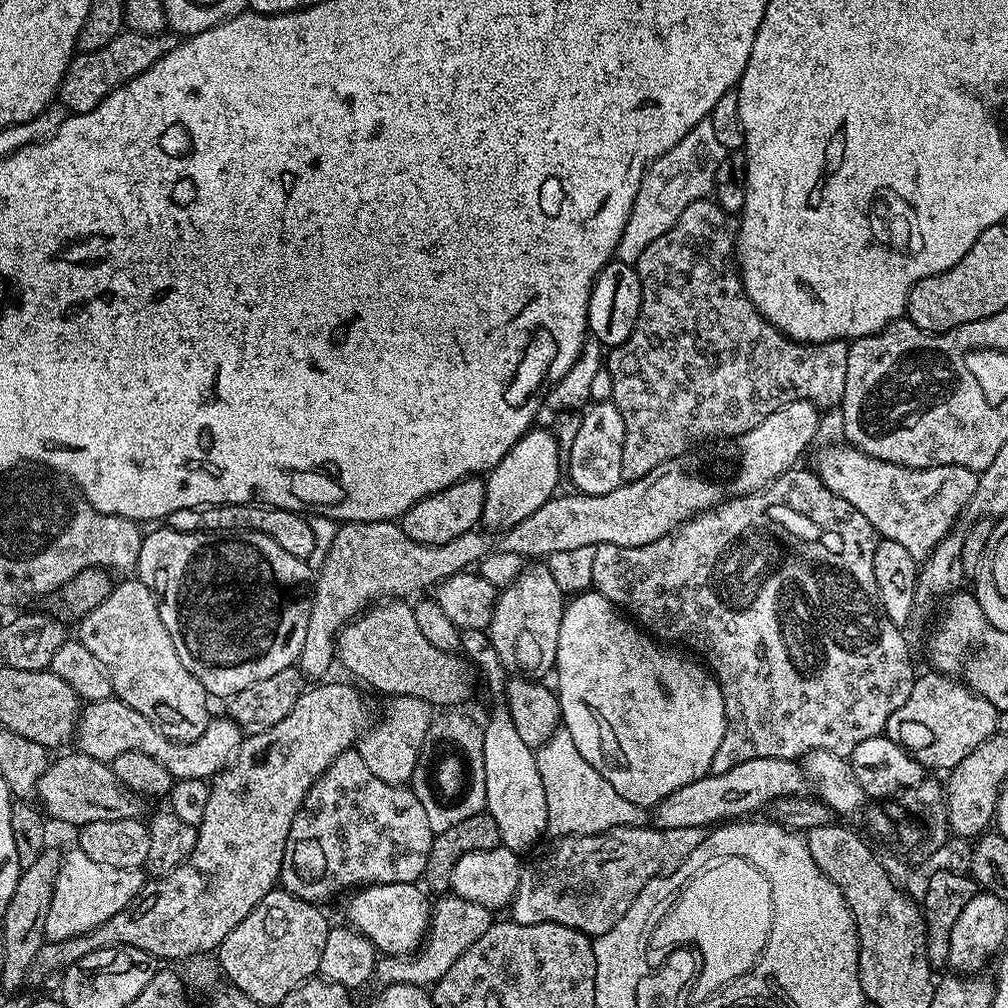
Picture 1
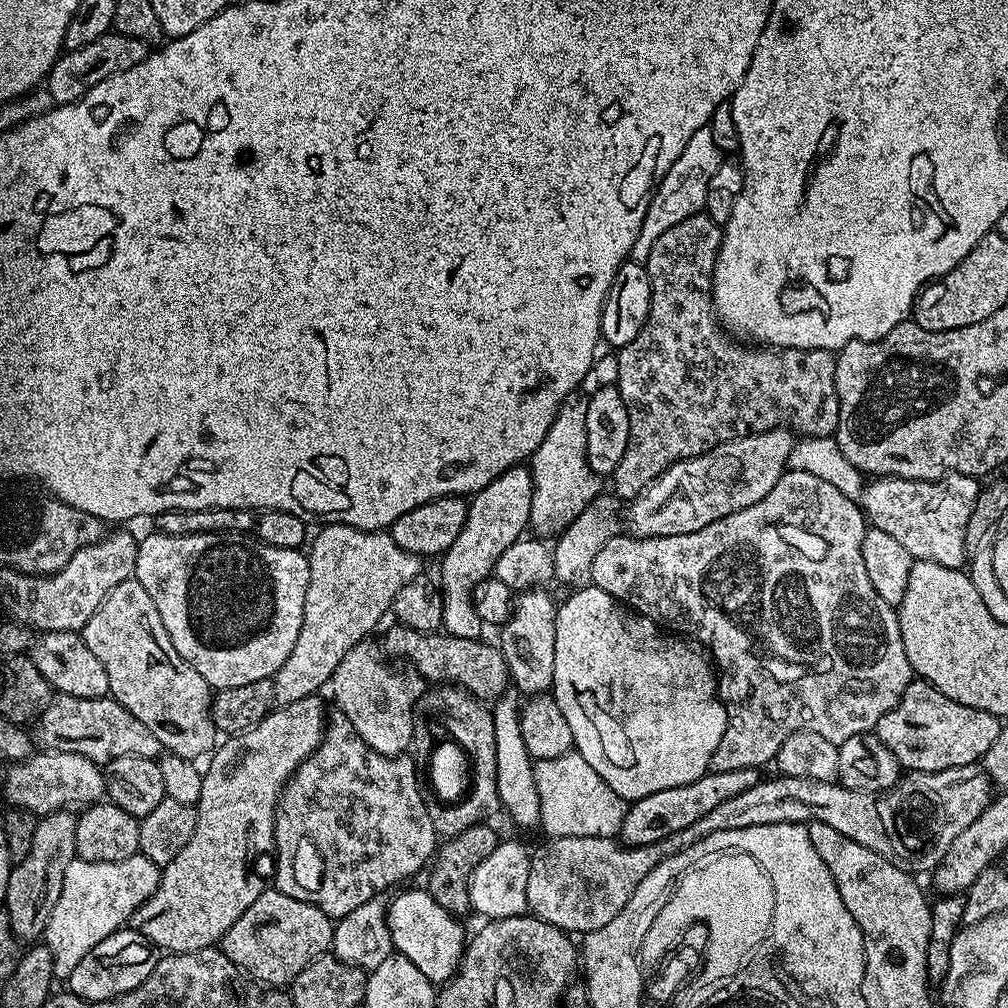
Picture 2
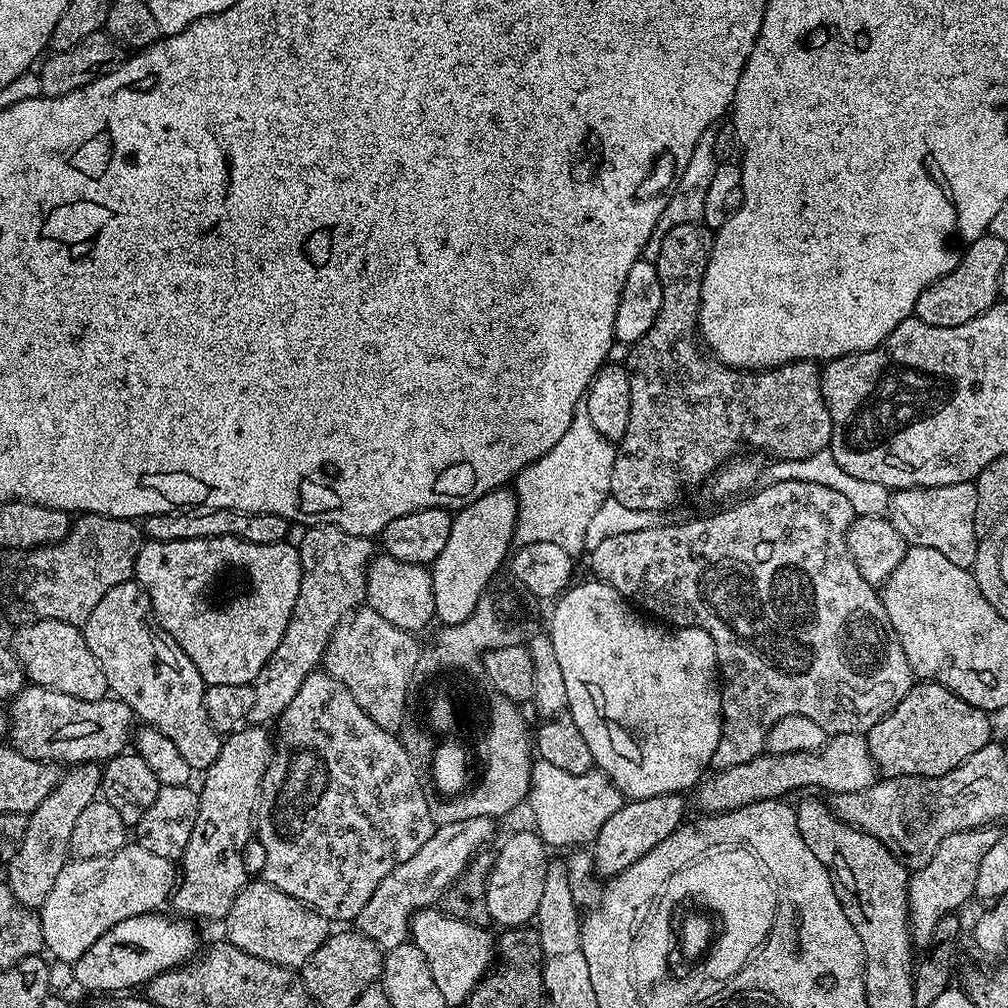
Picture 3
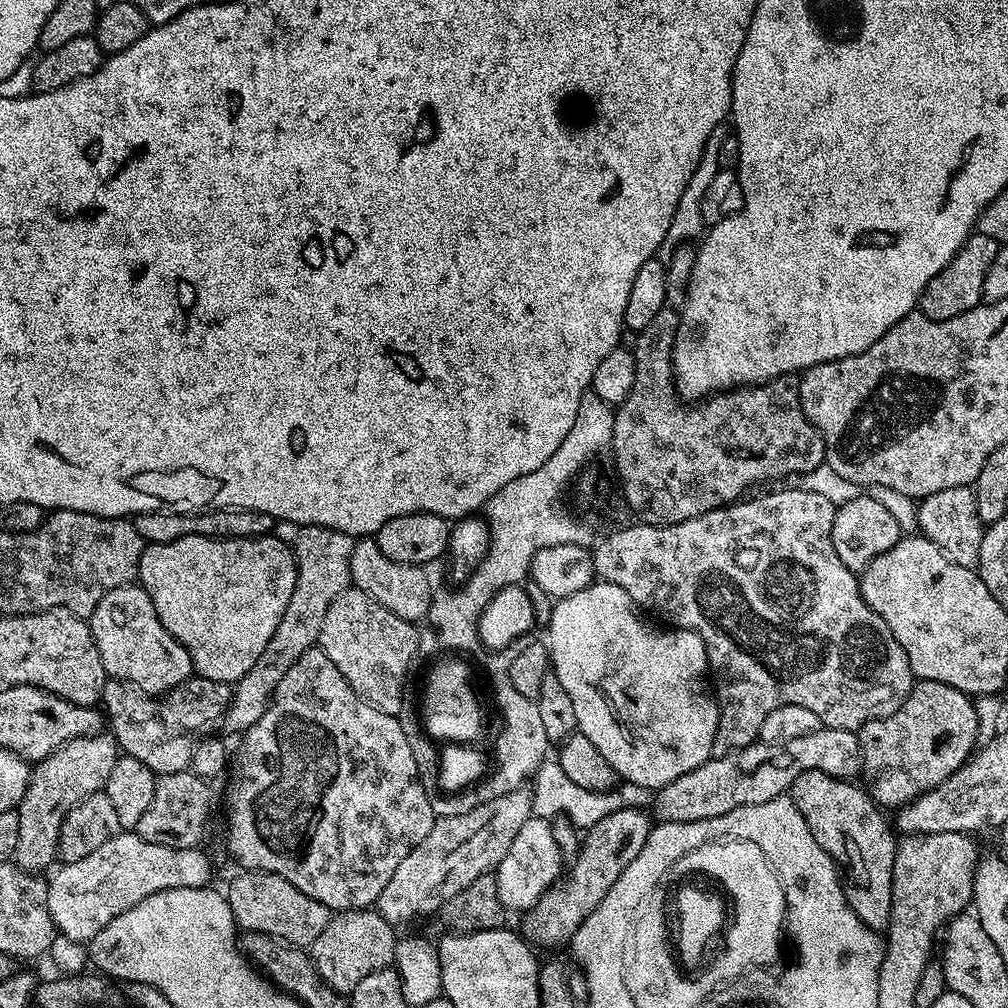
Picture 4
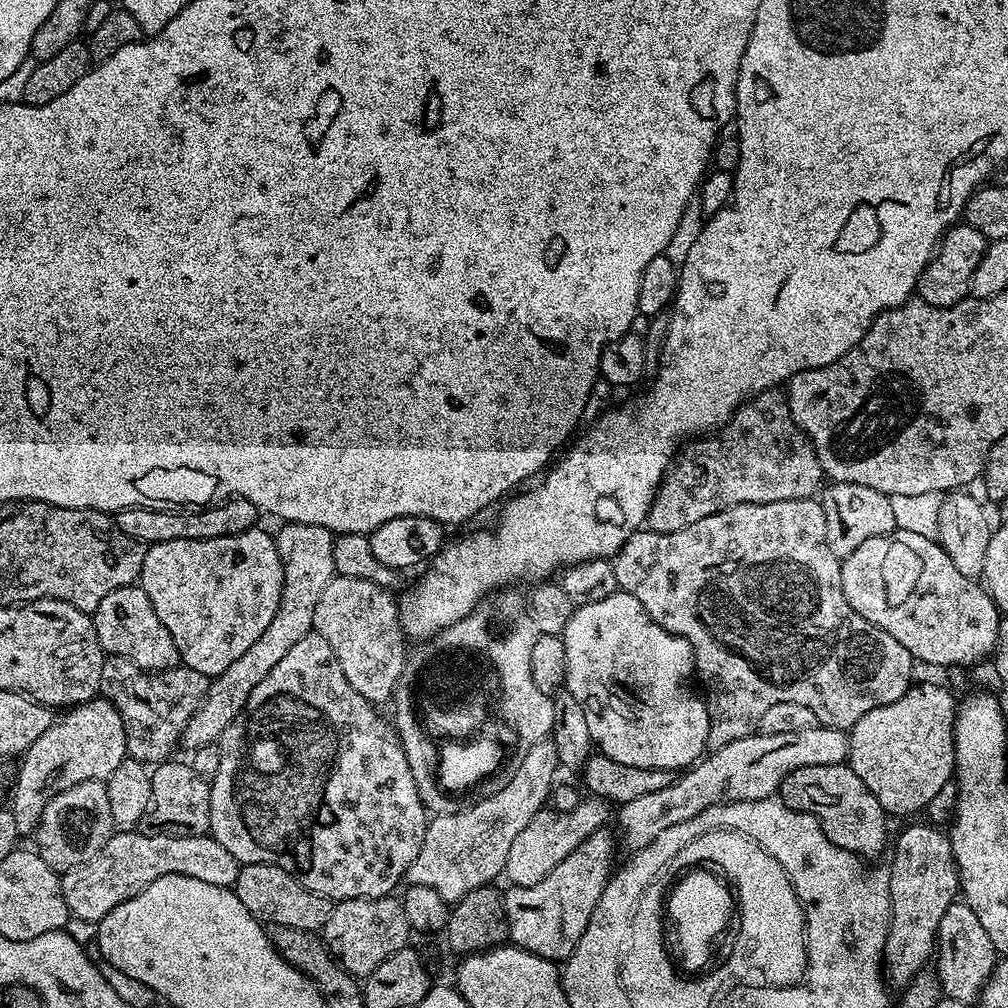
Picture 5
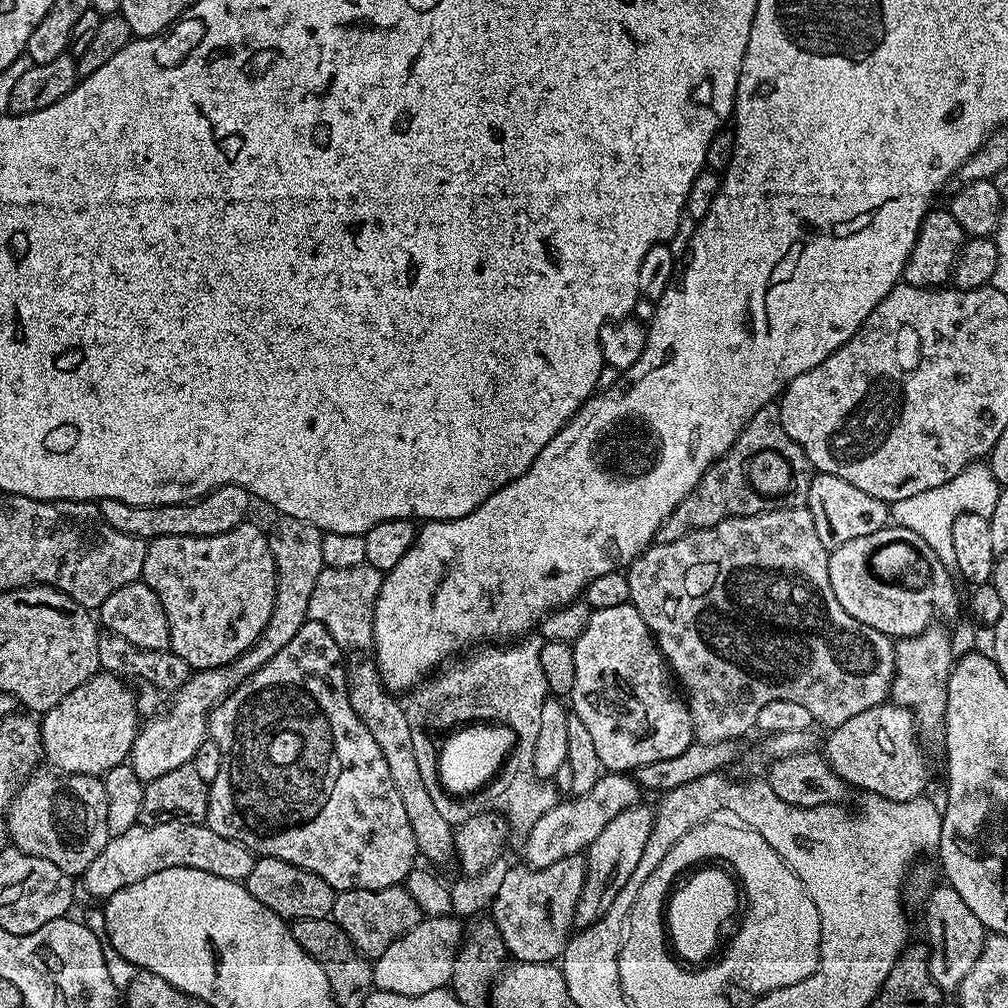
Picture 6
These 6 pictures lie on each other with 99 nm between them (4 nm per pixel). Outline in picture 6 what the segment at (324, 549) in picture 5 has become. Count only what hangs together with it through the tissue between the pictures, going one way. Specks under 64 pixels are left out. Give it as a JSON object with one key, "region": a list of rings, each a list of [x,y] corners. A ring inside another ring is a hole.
{"region":[[[280,516],[273,522],[272,529],[267,529],[266,535],[276,567],[276,597],[270,622],[255,644],[237,660],[217,668],[193,671],[171,703],[137,731],[130,763],[140,780],[147,782],[162,778],[162,774],[170,774],[170,770],[178,770],[178,766],[192,763],[198,746],[209,739],[208,716],[213,708],[221,704],[241,682],[250,678],[250,674],[270,662],[270,658],[274,658],[274,654],[278,654],[278,650],[282,650],[282,646],[286,646],[286,642],[290,642],[290,638],[294,638],[294,634],[298,634],[307,622],[310,593],[314,590],[314,582],[318,582],[318,574],[322,574],[325,567],[322,562],[324,533],[318,526],[302,522],[302,518]]]}

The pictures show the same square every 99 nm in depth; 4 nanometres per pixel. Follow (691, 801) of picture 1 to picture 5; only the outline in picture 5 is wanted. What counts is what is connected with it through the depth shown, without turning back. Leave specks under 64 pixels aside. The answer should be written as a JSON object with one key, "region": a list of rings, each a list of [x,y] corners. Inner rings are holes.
{"region":[[[605,826],[594,830],[594,834],[574,846],[542,882],[521,888],[512,886],[509,892],[503,893],[508,935],[515,947],[553,962],[567,960],[574,946],[578,946],[578,938],[582,938],[582,930],[586,930],[586,922],[590,922],[590,914],[594,914],[594,906],[598,906],[602,890],[606,890],[614,871],[612,855],[616,844],[618,848],[618,840],[610,829]]]}

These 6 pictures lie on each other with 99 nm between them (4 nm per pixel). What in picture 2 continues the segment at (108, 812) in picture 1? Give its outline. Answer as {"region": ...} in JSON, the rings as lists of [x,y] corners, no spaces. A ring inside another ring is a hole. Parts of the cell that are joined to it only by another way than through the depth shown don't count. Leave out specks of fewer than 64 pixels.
{"region":[[[40,750],[27,760],[15,761],[9,768],[12,769],[4,784],[4,796],[9,800],[7,803],[11,807],[34,812],[37,817],[65,810],[83,810],[101,803],[106,796],[101,765],[82,754]]]}

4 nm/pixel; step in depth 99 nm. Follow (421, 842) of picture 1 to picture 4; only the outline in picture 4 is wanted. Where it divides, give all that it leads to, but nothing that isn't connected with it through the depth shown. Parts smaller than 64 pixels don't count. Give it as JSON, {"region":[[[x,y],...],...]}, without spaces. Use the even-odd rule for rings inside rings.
{"region":[[[314,646],[310,650],[306,650],[295,662],[294,666],[290,666],[290,670],[286,670],[286,674],[282,674],[282,682],[278,682],[278,686],[272,695],[272,701],[266,706],[266,710],[262,714],[262,718],[258,718],[247,732],[243,733],[240,749],[235,749],[234,763],[230,768],[230,776],[232,772],[232,785],[228,788],[228,852],[234,859],[240,863],[239,867],[244,870],[259,870],[261,872],[273,872],[282,878],[286,878],[286,882],[290,882],[294,886],[298,886],[298,890],[302,890],[302,894],[310,894],[310,898],[314,898],[314,902],[322,902],[322,906],[331,908],[333,913],[348,912],[351,908],[366,908],[375,905],[377,898],[382,894],[382,890],[386,887],[386,882],[390,882],[394,870],[398,870],[398,865],[402,863],[402,858],[406,858],[406,854],[410,854],[410,850],[414,850],[414,846],[418,846],[418,842],[422,842],[422,838],[426,838],[426,834],[430,834],[430,830],[438,817],[434,810],[430,808],[430,801],[427,798],[426,790],[422,788],[422,782],[419,778],[418,767],[415,766],[414,755],[410,751],[409,743],[402,732],[397,717],[379,712],[374,706],[370,706],[357,694],[350,682],[346,682],[346,678],[342,678],[342,670],[338,670],[338,666],[334,666],[334,662],[330,662],[330,658],[326,658],[326,654],[318,646]]]}

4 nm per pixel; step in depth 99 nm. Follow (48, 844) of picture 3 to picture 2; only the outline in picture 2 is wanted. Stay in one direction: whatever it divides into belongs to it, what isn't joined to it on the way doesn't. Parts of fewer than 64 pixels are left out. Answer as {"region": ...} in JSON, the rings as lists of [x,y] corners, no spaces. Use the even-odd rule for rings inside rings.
{"region":[[[72,810],[39,817],[30,854],[12,865],[6,894],[2,897],[2,908],[8,913],[16,939],[21,942],[39,941],[46,930],[46,922],[50,922],[50,910],[54,910],[54,902],[58,902],[58,894],[62,894],[62,878],[66,874],[66,866],[77,859],[76,817],[77,813]]]}

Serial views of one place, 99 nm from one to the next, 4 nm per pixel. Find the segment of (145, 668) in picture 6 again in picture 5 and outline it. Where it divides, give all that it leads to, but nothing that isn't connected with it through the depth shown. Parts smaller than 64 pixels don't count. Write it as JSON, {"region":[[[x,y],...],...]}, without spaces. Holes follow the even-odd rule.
{"region":[[[108,656],[102,666],[100,692],[124,719],[128,737],[128,756],[145,766],[164,763],[178,748],[184,728],[204,701],[210,687],[209,677],[198,674],[183,666],[168,669],[167,672],[146,672],[134,662],[121,656]]]}

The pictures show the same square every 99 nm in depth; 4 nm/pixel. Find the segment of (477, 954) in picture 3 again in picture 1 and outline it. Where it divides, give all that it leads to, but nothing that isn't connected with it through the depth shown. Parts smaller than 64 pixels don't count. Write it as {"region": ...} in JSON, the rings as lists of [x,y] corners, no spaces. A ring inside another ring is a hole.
{"region":[[[370,884],[353,891],[348,898],[347,923],[366,937],[377,953],[385,957],[407,956],[424,942],[430,919],[430,900],[427,900],[429,897],[423,887],[416,884]]]}

